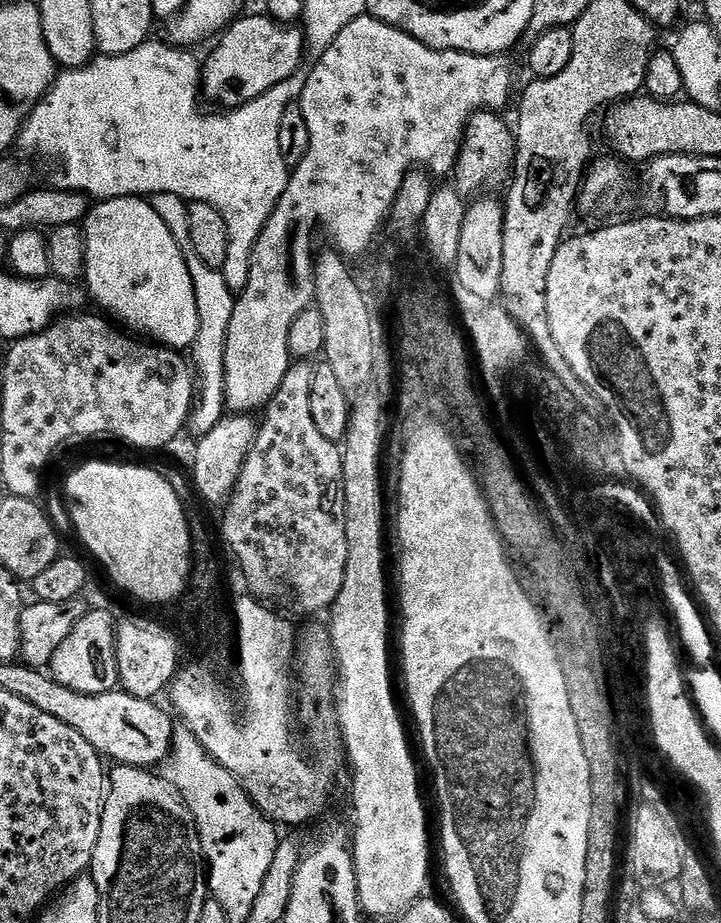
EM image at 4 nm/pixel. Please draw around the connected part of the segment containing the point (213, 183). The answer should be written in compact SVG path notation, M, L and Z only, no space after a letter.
M146 42L130 54L121 56L97 55L91 64L84 68L69 68L61 71L52 84L51 90L42 97L32 109L24 127L20 130L18 137L18 148L21 148L28 156L41 156L44 160L52 163L52 180L55 187L70 192L82 192L93 201L117 200L123 196L134 196L137 198L153 198L159 192L165 192L168 196L177 196L183 202L206 202L222 214L222 222L226 222L226 234L228 235L228 249L226 250L226 262L223 266L223 274L226 278L226 286L233 294L239 294L246 290L248 279L250 278L250 262L252 261L252 251L270 218L270 214L276 209L276 203L282 198L282 194L288 185L290 168L282 160L281 150L278 147L278 129L281 127L282 114L291 104L299 101L300 95L304 93L304 87L308 81L308 72L301 70L296 72L286 82L278 82L278 86L270 86L266 94L254 98L250 103L243 104L241 108L234 108L228 111L215 110L216 112L200 112L200 100L202 101L202 85L200 83L201 61L196 60L196 52L187 48L177 48L171 42L165 44L152 44Z

